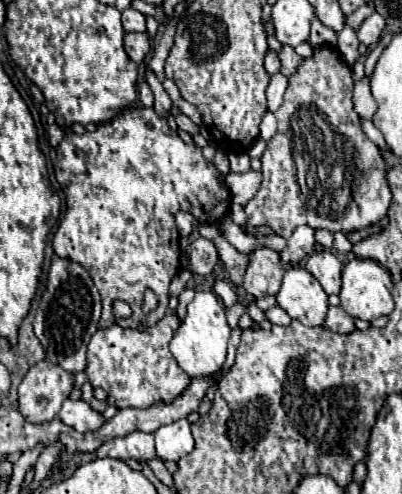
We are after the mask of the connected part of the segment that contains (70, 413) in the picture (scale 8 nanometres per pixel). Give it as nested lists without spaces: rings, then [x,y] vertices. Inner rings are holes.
[[[65,400],[59,412],[59,420],[77,432],[95,432],[101,428],[101,424],[107,422],[101,412],[93,410],[83,400]]]

